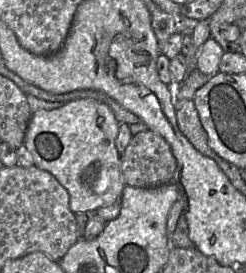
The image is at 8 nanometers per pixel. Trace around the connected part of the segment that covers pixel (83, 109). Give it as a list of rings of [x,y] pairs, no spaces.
[[[94,99],[72,100],[57,109],[32,113],[23,145],[32,154],[34,165],[51,173],[68,191],[73,213],[92,214],[98,208],[111,205],[121,198],[126,184],[122,177],[120,154],[115,146],[119,124],[110,107]]]

